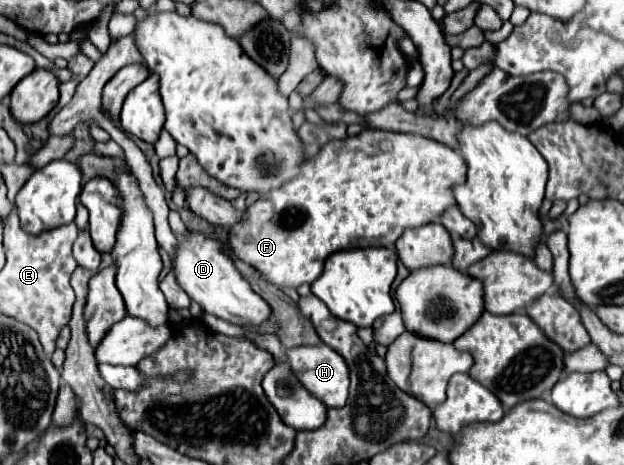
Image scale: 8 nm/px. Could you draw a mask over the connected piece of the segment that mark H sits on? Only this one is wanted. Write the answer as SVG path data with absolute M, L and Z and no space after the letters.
M324 343L314 345L314 347L294 347L294 349L288 349L288 363L292 367L292 373L302 381L308 393L318 397L326 407L346 405L348 385L350 385L348 365L334 349L330 349Z

